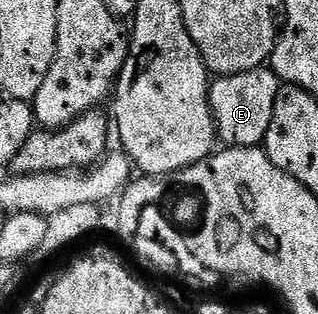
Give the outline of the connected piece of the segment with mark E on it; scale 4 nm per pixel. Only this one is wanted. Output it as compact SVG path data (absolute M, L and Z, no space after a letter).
M267 66L213 78L208 89L208 100L212 106L212 116L216 118L219 138L229 147L261 146L270 129L281 86L282 80Z

